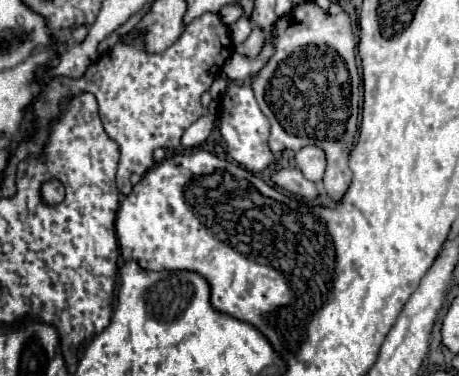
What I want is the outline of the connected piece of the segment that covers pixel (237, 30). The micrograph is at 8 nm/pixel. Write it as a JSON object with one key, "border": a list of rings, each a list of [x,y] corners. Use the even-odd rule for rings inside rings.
{"border":[[[241,18],[239,22],[235,22],[231,26],[231,40],[233,40],[235,46],[239,46],[241,42],[245,42],[249,34],[251,34],[251,22],[249,22],[249,18]]]}

